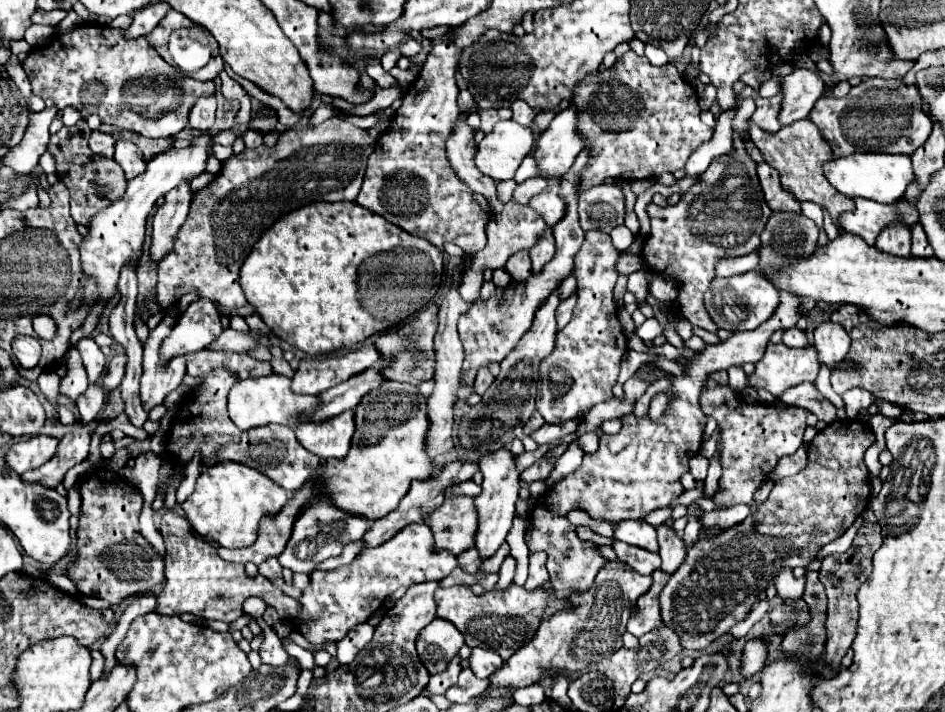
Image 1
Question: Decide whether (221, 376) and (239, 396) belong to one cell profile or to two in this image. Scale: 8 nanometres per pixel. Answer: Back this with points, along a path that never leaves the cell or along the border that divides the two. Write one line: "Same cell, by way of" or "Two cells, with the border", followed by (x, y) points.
Two cells, with the border (273, 373), (271, 375), (250, 377), (249, 379), (238, 381), (230, 389), (228, 397), (230, 419), (242, 431), (269, 424), (294, 427)

